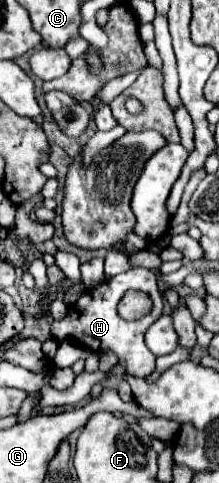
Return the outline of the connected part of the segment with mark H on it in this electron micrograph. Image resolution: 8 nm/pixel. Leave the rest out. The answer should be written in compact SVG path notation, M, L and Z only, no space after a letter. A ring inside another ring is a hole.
M128 269L126 273L120 273L112 279L102 281L98 287L94 289L86 289L84 295L80 295L80 299L76 301L76 305L68 307L68 313L64 319L54 321L50 325L50 333L52 339L60 345L64 341L78 341L80 345L84 345L90 351L112 351L118 357L118 363L126 367L126 375L132 377L146 377L154 371L154 361L156 357L150 353L150 349L144 343L144 333L146 329L162 315L164 309L164 299L156 281L154 271L150 269ZM126 289L142 289L146 293L150 293L152 301L154 301L154 309L148 317L140 319L140 321L124 321L116 307L118 307L118 299L126 293ZM80 299L88 299L88 301L80 301Z

